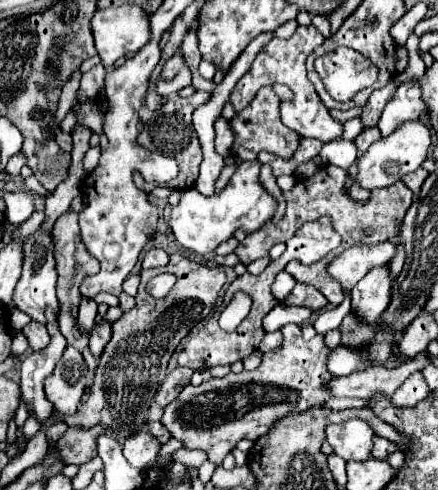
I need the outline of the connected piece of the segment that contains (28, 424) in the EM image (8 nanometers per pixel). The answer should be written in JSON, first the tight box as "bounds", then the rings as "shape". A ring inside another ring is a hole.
{"bounds":[23,415,43,443],"shape":[[[30,415],[27,418],[23,426],[25,443],[27,443],[29,439],[31,439],[31,437],[40,430],[43,423],[43,421],[38,420],[34,415]]]}

